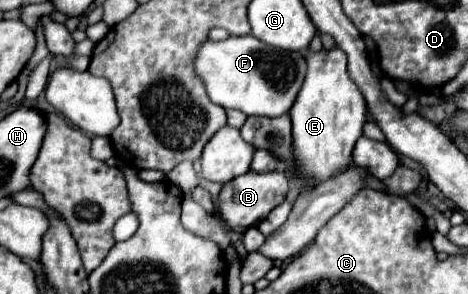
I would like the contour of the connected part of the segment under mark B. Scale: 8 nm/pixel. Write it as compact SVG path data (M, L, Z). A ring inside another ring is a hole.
M247 171L245 175L229 181L223 185L221 195L219 195L219 213L221 219L235 231L245 233L249 227L257 225L261 219L269 215L273 207L285 201L285 195L289 191L289 181L283 171L269 171L269 173L255 173Z

